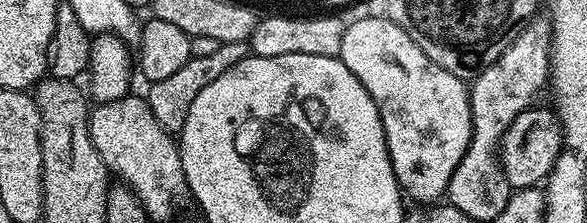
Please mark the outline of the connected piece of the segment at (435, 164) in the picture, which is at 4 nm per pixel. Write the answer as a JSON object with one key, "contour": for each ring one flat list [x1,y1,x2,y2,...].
{"contour":[[388,16,350,22,343,31,339,57,349,67,349,71,353,71,357,75,357,79,369,91,369,95,381,115,383,130,385,131,385,143,389,151,389,163,393,163,393,175,397,179,399,188,403,190,404,194,410,200,412,197,415,201,431,201,427,203,438,202,446,194,450,177,456,171,457,165,460,163,462,156,465,155,466,149,469,147,471,141,471,95,464,78,458,77,457,75,449,75,449,71,445,71,445,67,437,67,437,63,433,63,433,59,429,59,429,55,425,55,425,51,421,51,421,47,417,47,417,43,413,43,413,39,409,39,409,35,405,35,403,30,397,27,397,23,393,23]]}

